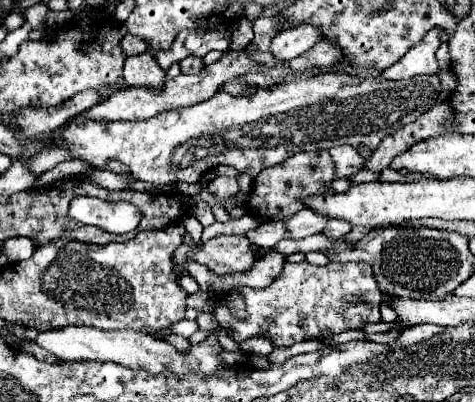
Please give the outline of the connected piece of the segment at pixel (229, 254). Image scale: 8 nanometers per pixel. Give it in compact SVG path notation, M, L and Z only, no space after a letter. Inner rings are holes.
M217 236L203 244L195 260L209 266L215 274L225 276L249 270L255 262L255 252L245 236Z

